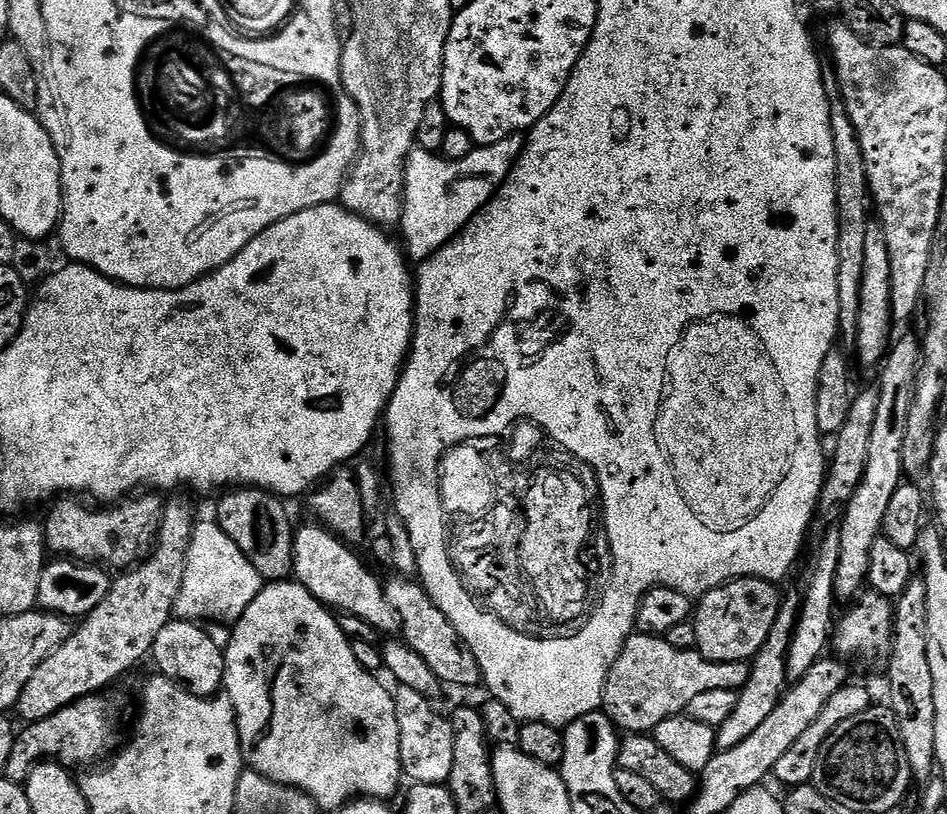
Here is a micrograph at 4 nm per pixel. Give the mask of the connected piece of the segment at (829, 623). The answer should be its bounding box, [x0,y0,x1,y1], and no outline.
[788,528,842,682]

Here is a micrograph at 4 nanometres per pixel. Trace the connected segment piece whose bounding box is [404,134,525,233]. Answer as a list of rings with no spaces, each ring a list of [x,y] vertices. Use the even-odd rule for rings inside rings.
[[[523,135],[508,136],[502,142],[473,147],[472,152],[461,160],[445,160],[443,155],[413,147],[404,177],[404,196],[412,196],[412,208],[416,208],[416,212],[420,212],[420,208],[428,208],[428,212],[444,208],[444,216],[448,216],[448,232],[461,232],[478,215],[477,205],[485,196],[491,191],[499,192],[505,178],[512,173],[524,142]]]

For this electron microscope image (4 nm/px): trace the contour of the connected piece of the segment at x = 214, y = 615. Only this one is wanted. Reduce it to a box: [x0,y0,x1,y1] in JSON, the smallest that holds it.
[175,523,265,625]

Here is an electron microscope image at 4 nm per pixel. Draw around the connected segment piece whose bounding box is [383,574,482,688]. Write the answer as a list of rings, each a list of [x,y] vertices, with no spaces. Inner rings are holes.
[[[397,574],[391,575],[391,577],[388,580],[385,579],[383,588],[387,602],[398,616],[403,641],[422,656],[443,685],[462,688],[470,688],[476,684],[478,686],[482,677],[477,659],[454,630],[453,624],[442,614],[442,610],[434,605],[428,592],[413,579]]]

